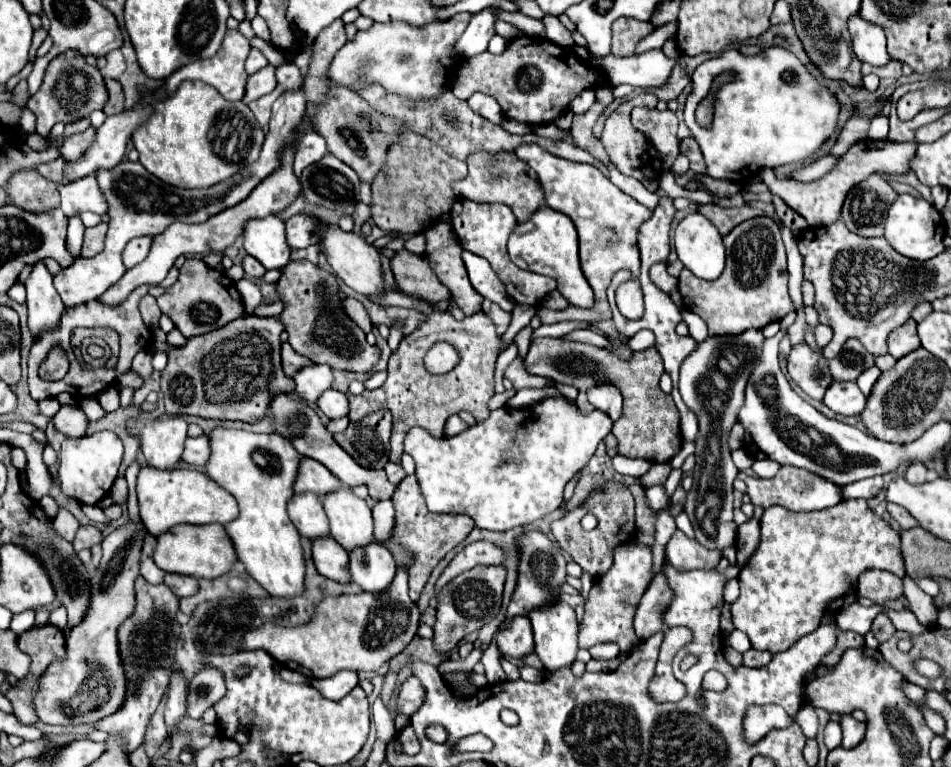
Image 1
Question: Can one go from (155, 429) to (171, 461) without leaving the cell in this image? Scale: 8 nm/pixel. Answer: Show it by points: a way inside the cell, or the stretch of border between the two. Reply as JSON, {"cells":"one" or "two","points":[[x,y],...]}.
{"cells":"one","points":[[163,443]]}

